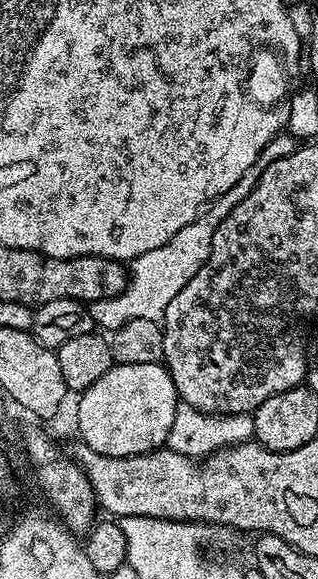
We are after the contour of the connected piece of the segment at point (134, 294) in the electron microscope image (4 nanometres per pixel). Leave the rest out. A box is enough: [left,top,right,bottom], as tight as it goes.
[89,133,296,332]

